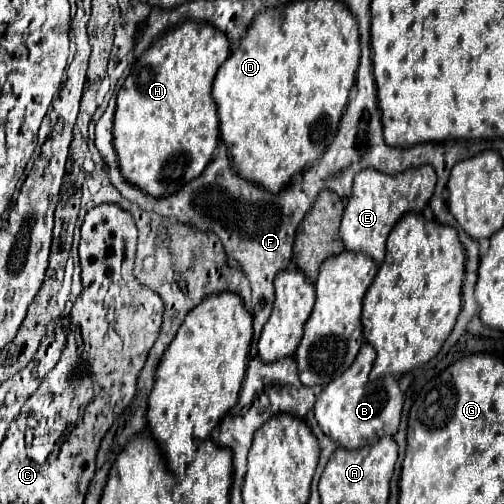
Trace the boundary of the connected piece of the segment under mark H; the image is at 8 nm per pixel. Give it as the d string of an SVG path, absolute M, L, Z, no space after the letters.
M187 20L167 30L149 46L149 50L141 54L137 66L117 94L113 128L113 146L119 158L121 174L127 182L161 198L175 194L187 182L199 178L219 142L219 120L215 102L211 100L211 84L219 66L229 58L229 52L229 40L221 30L215 30L215 26L207 22Z

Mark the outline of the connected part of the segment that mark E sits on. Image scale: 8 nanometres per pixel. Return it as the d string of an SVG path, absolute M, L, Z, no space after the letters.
M429 164L417 166L417 170L409 168L393 176L373 170L373 168L365 168L359 174L355 174L353 190L347 198L345 214L343 214L341 228L339 228L339 236L345 248L351 252L365 252L375 262L381 264L385 258L385 242L395 222L403 214L421 212L427 206L429 198L433 196L435 184L437 184L437 176Z

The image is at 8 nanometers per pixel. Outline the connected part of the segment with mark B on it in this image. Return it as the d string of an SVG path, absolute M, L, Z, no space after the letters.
M365 342L355 362L341 376L329 382L315 402L315 418L321 430L343 448L357 448L363 442L373 442L381 436L393 436L399 428L403 408L403 394L399 390L399 382L393 376L371 380L369 372L373 362L375 350Z

